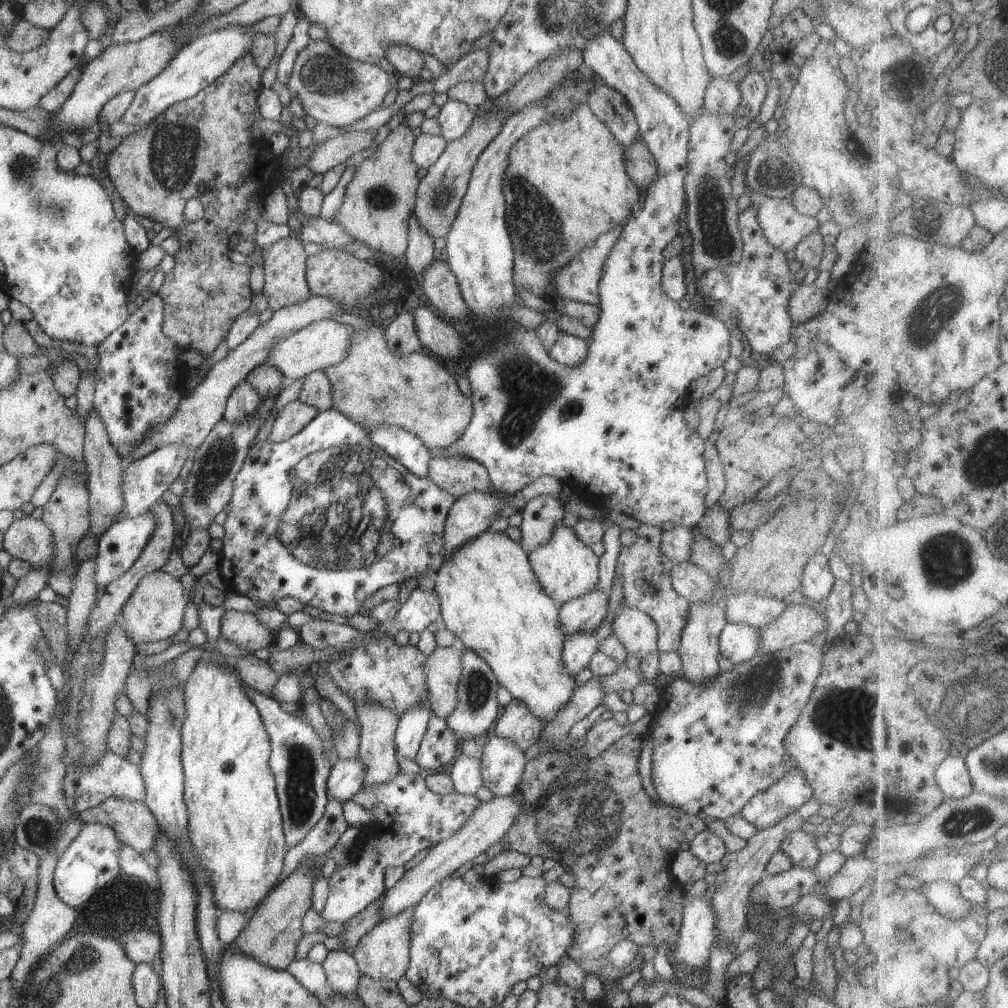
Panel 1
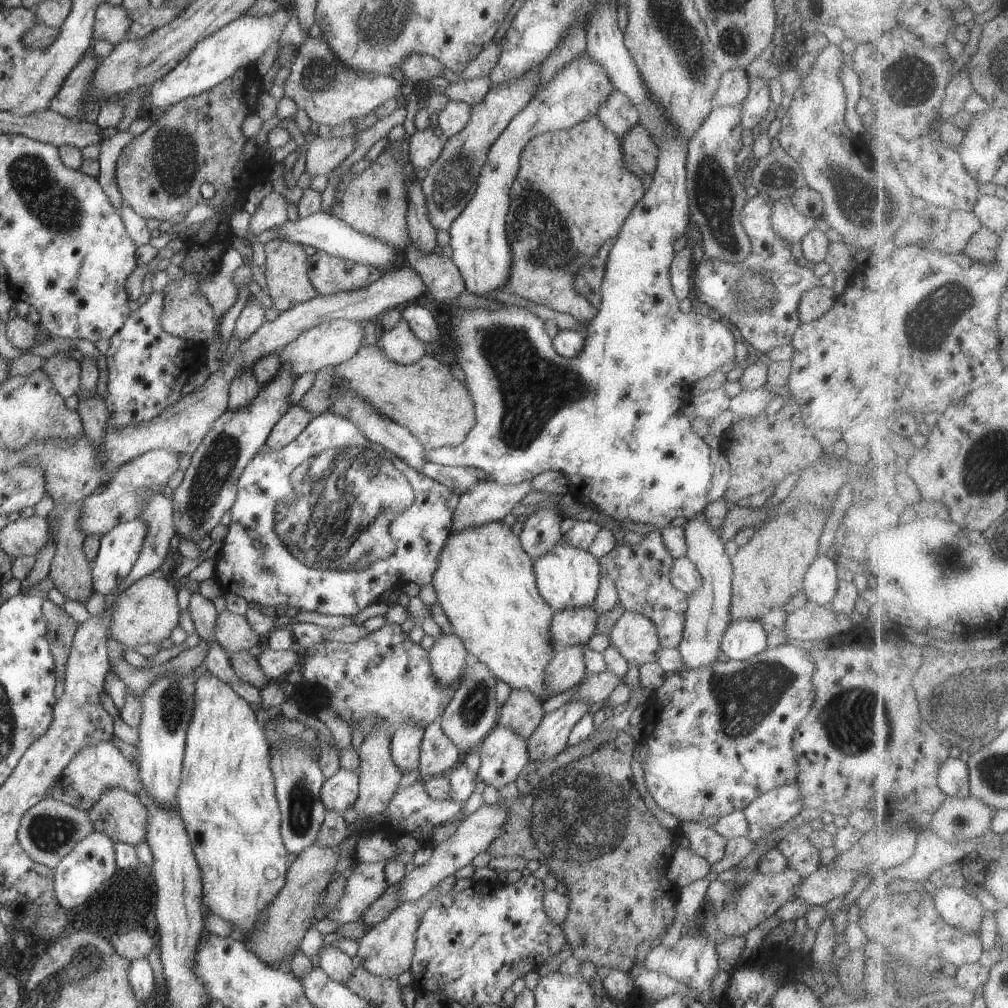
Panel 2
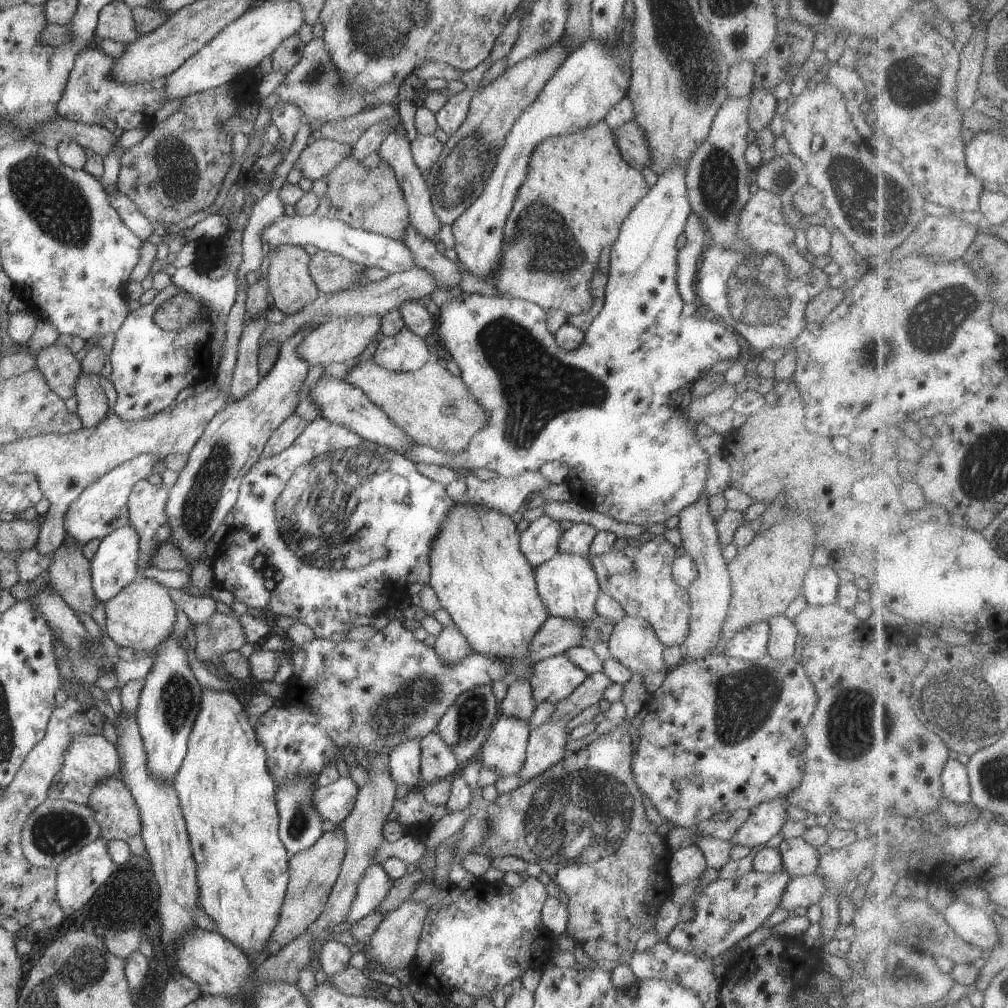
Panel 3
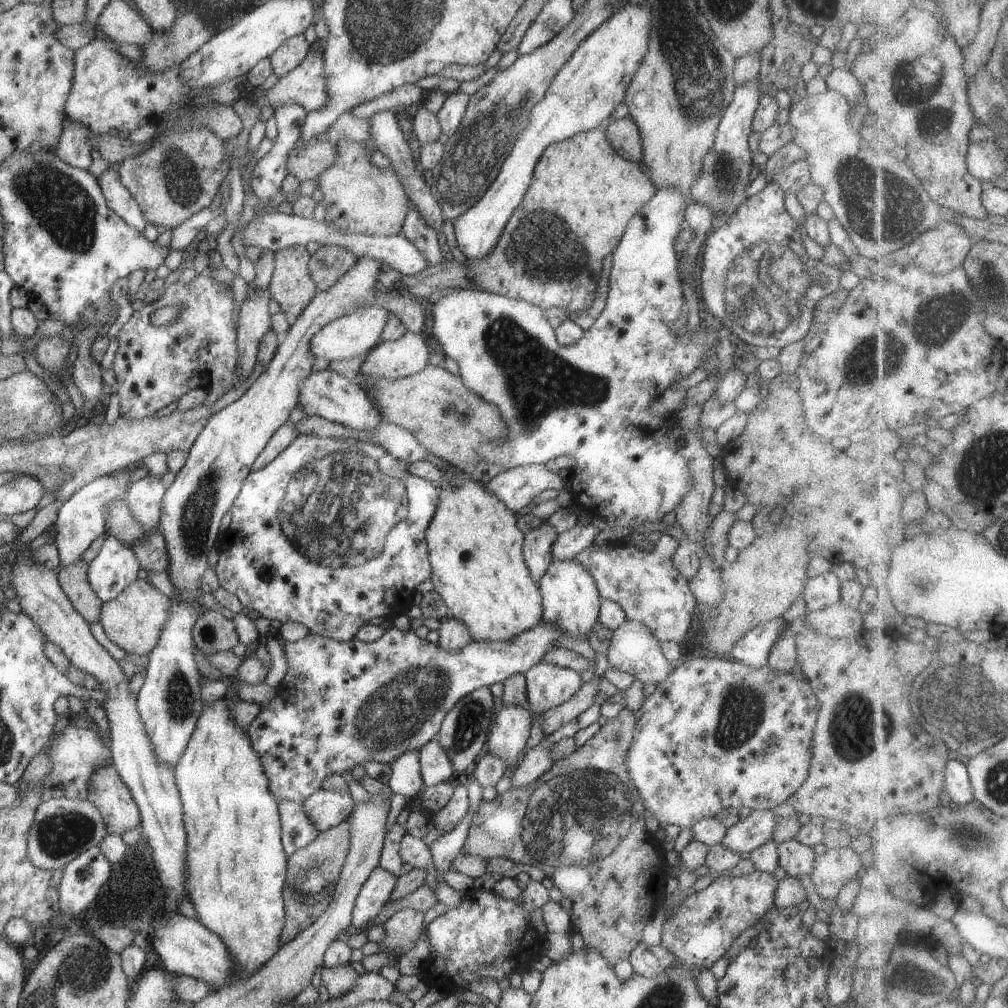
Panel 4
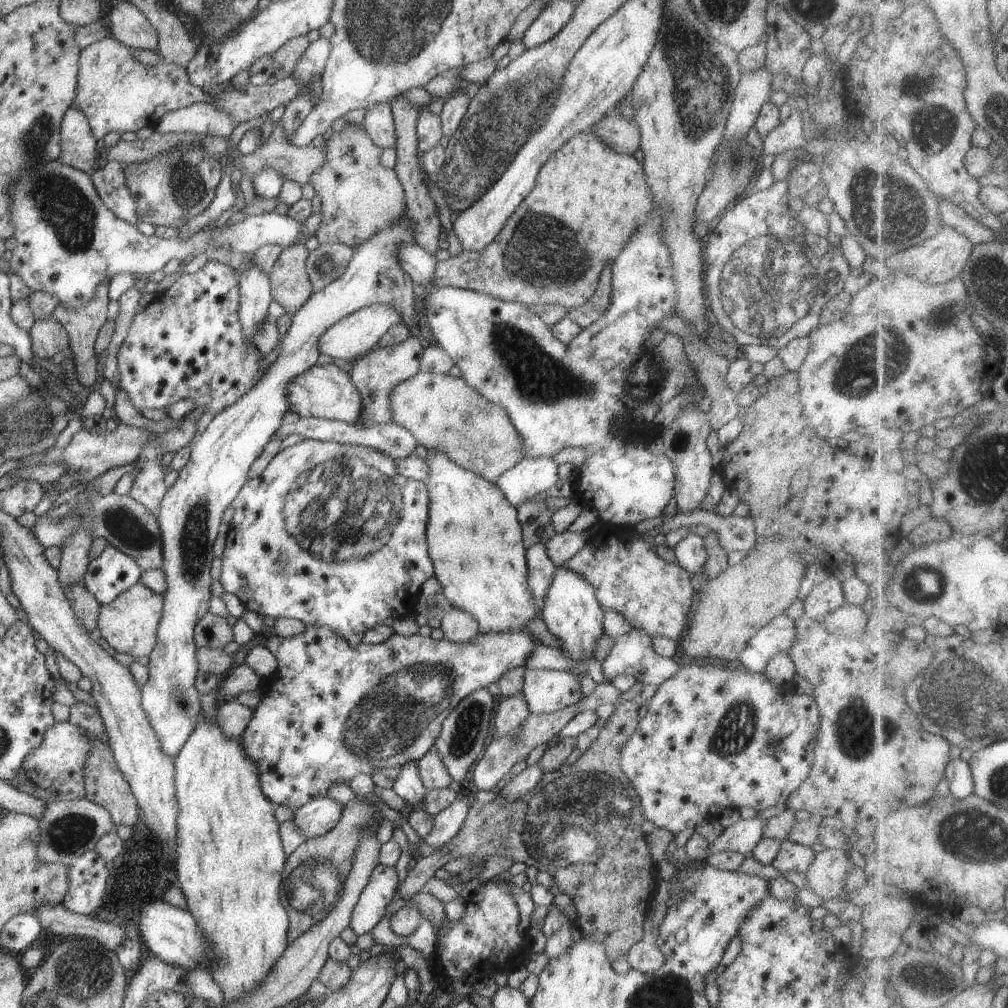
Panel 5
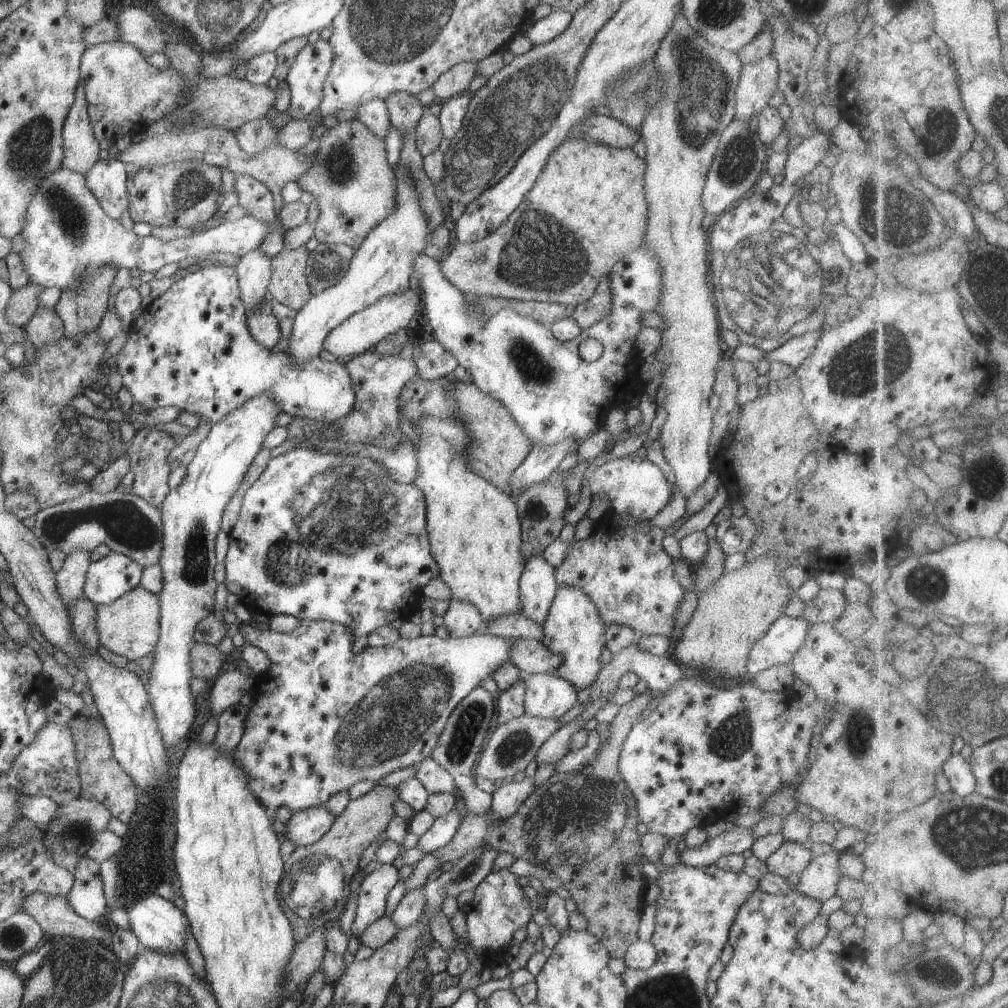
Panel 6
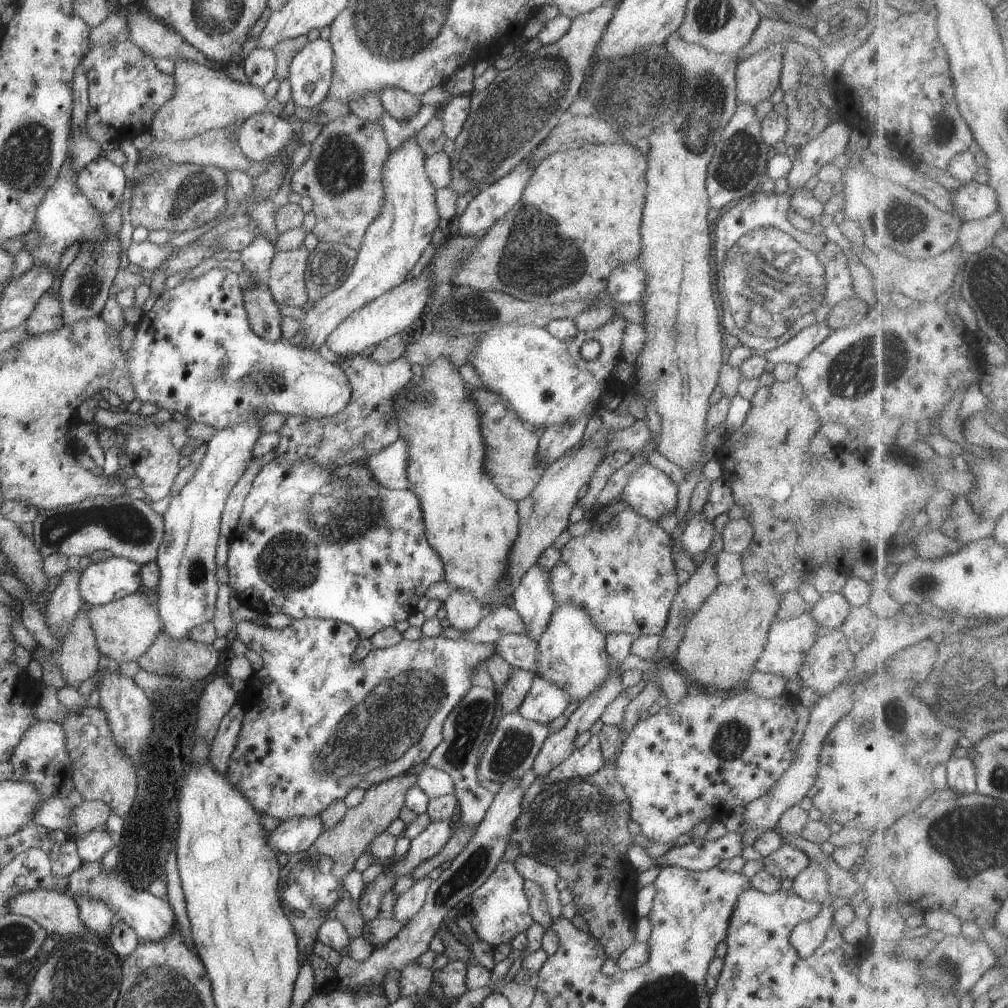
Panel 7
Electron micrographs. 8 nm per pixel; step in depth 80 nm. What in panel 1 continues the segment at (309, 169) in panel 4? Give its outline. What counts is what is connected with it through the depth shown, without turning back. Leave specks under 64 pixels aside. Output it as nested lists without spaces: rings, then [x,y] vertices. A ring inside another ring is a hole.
[[[343,130],[332,139],[317,144],[308,160],[307,167],[314,174],[324,174],[334,166],[342,164],[352,154],[356,154],[372,146],[377,132],[366,130],[364,132]]]

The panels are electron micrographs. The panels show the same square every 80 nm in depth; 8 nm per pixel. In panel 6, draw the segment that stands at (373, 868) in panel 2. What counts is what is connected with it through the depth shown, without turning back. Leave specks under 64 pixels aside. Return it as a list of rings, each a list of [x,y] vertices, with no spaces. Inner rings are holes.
[[[385,864],[361,880],[357,890],[359,896],[356,916],[351,925],[354,936],[359,938],[369,924],[386,914],[386,898],[398,884],[398,871],[391,864]]]

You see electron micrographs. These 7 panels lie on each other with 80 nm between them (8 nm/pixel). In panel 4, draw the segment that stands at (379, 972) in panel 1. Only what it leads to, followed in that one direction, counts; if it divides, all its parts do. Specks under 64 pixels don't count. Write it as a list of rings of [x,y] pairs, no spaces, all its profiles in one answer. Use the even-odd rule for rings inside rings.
[[[402,909],[383,925],[386,929],[386,937],[380,945],[393,950],[386,953],[400,959],[404,956],[402,954],[407,953],[418,940],[418,935],[424,928],[424,913],[414,909]]]

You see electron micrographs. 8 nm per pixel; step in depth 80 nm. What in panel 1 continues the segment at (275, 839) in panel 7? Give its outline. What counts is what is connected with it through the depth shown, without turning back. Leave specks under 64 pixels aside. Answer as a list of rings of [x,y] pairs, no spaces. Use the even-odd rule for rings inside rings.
[[[360,756],[350,760],[341,760],[331,768],[326,792],[328,799],[334,798],[338,802],[347,803],[364,785],[366,766],[360,762]]]

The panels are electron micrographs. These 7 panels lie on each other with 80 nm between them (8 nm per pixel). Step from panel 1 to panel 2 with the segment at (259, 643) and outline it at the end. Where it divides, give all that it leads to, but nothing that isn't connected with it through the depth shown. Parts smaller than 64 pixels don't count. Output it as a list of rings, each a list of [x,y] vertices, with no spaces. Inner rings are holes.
[[[226,609],[216,619],[214,638],[216,643],[231,654],[248,651],[258,645],[259,635],[250,628],[245,616]]]

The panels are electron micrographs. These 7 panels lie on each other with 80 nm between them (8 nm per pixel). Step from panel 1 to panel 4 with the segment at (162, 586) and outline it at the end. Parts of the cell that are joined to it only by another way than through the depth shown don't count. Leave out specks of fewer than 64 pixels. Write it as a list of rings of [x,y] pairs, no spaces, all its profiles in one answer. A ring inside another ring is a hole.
[[[136,579],[131,585],[120,591],[114,600],[103,603],[99,622],[106,636],[116,646],[130,654],[147,656],[156,646],[161,628],[169,617],[171,600],[146,579]]]

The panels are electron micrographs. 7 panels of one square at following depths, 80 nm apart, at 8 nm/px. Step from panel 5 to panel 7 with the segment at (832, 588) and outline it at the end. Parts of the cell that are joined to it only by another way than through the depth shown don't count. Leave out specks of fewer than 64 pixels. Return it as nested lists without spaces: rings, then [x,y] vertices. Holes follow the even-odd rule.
[[[840,593],[823,594],[821,597],[810,614],[820,627],[842,630],[844,620],[850,616],[851,604]]]

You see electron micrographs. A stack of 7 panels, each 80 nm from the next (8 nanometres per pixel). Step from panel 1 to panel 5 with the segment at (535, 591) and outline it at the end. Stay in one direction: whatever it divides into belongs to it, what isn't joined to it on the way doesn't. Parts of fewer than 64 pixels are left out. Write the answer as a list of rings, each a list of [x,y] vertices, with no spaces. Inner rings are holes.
[[[428,449],[424,459],[429,473],[424,484],[430,495],[429,515],[426,525],[427,547],[435,576],[442,585],[443,594],[453,605],[469,612],[477,620],[480,633],[503,633],[521,630],[529,621],[540,617],[527,589],[527,548],[517,519],[517,510],[508,502],[503,490],[485,478],[458,466],[448,455]]]

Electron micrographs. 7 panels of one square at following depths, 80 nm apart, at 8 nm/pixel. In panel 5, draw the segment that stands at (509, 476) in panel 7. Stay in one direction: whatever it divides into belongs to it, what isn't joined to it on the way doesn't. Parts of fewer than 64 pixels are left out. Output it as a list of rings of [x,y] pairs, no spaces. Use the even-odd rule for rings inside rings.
[[[419,371],[416,376],[397,384],[391,392],[391,411],[393,414],[393,422],[399,424],[409,430],[416,438],[417,442],[424,445],[428,449],[436,449],[448,455],[458,466],[473,472],[475,475],[485,478],[488,482],[495,484],[498,477],[504,474],[508,469],[516,466],[518,462],[523,459],[523,448],[521,447],[521,436],[518,434],[516,428],[513,427],[512,421],[509,419],[508,413],[503,406],[494,404],[486,400],[475,388],[472,388],[462,376],[451,377],[449,374],[423,373]]]

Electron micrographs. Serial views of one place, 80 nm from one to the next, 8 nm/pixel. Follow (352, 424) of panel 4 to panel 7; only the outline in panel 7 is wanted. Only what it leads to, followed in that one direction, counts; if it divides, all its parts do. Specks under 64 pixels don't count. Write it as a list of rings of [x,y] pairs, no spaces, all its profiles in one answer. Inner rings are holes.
[[[213,268],[204,270],[203,275],[194,280],[182,281],[175,288],[164,289],[160,295],[157,296],[156,302],[152,309],[147,314],[144,314],[137,323],[138,333],[133,342],[133,348],[127,354],[127,365],[129,366],[129,373],[135,388],[137,398],[141,402],[152,402],[157,404],[159,408],[166,408],[170,413],[180,412],[184,416],[193,420],[193,422],[202,422],[212,426],[216,431],[228,428],[233,424],[238,424],[242,421],[248,421],[255,417],[260,420],[266,414],[272,412],[280,412],[283,415],[298,415],[308,418],[329,417],[338,414],[344,407],[347,406],[351,399],[352,387],[349,384],[348,377],[342,368],[334,366],[333,362],[324,359],[318,351],[312,349],[303,349],[295,346],[288,341],[282,341],[281,338],[276,342],[267,341],[258,336],[251,327],[248,315],[245,309],[245,302],[243,299],[243,277],[237,273],[233,273],[228,269]]]

